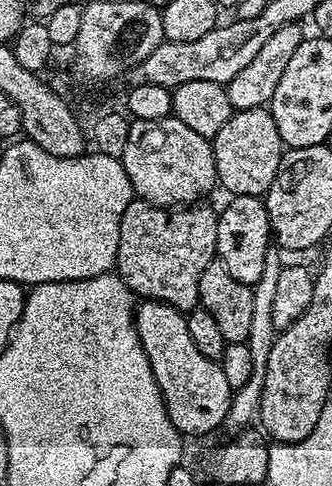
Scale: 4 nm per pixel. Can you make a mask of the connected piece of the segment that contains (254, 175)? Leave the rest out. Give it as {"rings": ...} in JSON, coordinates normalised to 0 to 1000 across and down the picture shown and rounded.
{"rings":[[[795,220],[699,230],[690,253],[678,253],[678,261],[666,261],[666,270],[654,270],[654,278],[636,290],[636,309],[648,321],[648,362],[657,379],[675,381],[690,393],[687,399],[714,405],[792,405],[834,360],[834,344],[846,344],[858,300],[813,222]]]}

